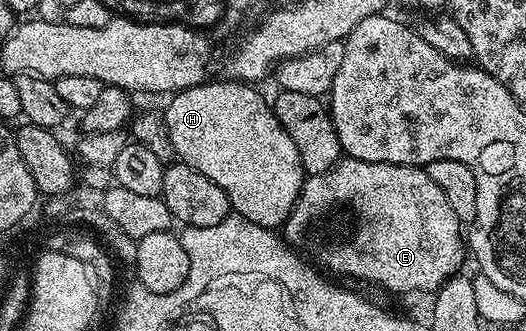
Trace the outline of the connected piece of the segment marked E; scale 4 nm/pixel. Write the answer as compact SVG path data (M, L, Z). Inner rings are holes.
M347 156L341 157L334 168L305 177L304 187L284 222L282 234L287 245L307 256L329 275L357 278L360 282L381 286L392 294L431 295L449 278L461 273L464 254L466 258L462 223L454 216L454 208L450 208L442 188L430 180L427 169L367 162Z

